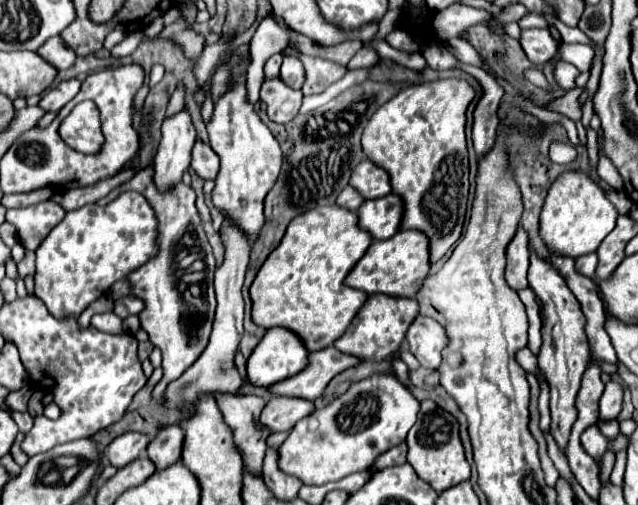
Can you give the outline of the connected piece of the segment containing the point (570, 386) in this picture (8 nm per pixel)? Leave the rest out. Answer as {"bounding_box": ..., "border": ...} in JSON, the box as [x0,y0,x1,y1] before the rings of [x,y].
{"bounding_box":[528,247,594,451],"border":[[[530,247],[530,267],[528,267],[528,285],[534,289],[534,293],[544,301],[544,325],[542,325],[542,349],[538,355],[538,365],[550,385],[550,411],[552,411],[552,437],[560,451],[566,451],[568,437],[572,431],[572,425],[578,417],[578,409],[574,405],[576,393],[580,389],[580,379],[582,373],[590,363],[594,363],[594,357],[590,353],[588,337],[586,337],[586,317],[580,309],[578,299],[574,293],[568,289],[564,277],[558,273],[558,269],[540,259],[536,251]]]}

